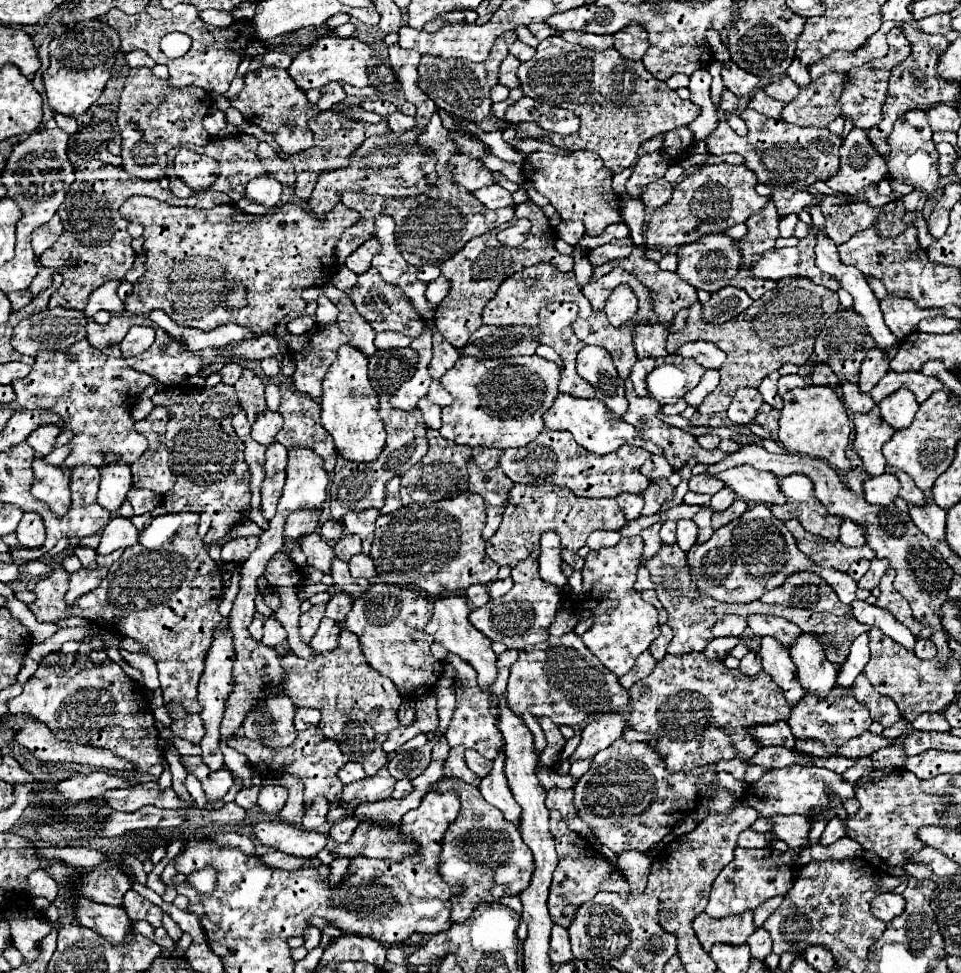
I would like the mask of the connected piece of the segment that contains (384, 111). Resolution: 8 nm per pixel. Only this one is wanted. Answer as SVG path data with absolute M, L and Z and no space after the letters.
M367 100L367 102L361 102L361 108L367 108L369 112L379 114L383 120L387 120L387 116L389 116L391 112L397 112L397 106L391 104L391 102L385 102L385 100L375 100L375 102Z

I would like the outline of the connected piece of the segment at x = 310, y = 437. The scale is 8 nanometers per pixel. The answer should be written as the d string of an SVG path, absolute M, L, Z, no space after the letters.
M289 382L279 384L279 392L281 392L279 412L283 414L285 424L277 434L277 442L281 442L283 446L307 446L307 448L311 448L315 454L319 454L325 460L325 472L333 472L333 468L335 468L335 444L333 444L329 432L321 426L321 420L319 420L321 408L315 400L311 400L309 396L299 396L299 392L295 392L291 388L293 386Z

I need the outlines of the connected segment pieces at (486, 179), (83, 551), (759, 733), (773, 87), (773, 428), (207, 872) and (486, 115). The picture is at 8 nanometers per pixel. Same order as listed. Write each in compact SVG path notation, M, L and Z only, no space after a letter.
M453 154L447 168L451 170L455 184L467 188L469 192L479 190L479 188L495 182L491 170L487 170L481 160L475 160L465 154Z
M75 548L73 552L75 552L75 556L81 560L83 568L91 568L91 570L97 568L97 562L95 562L97 552L95 552L95 550L91 550L91 548Z
M787 722L755 726L753 736L761 746L785 746L789 750L795 748L795 736L791 734L791 728Z
M783 76L781 80L771 82L771 84L763 86L763 88L765 88L765 92L767 92L771 98L781 100L781 102L785 102L785 104L789 104L791 100L795 100L795 96L799 94L799 86L797 86L789 76Z
M771 410L769 414L757 414L755 416L755 422L759 424L759 426L763 426L765 430L769 430L769 432L777 432L777 420L779 420L779 410Z
M203 868L203 870L195 870L191 872L191 876L187 876L187 882L201 894L211 894L215 890L217 884L217 872L211 868Z
M499 36L485 62L473 64L469 60L439 60L435 56L423 56L419 64L419 88L437 104L437 108L479 124L481 128L493 126L489 90L499 80L499 66L509 56L509 44L513 38Z

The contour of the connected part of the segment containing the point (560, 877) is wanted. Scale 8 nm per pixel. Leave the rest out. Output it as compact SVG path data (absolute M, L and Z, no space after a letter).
M551 810L551 834L555 836L555 850L559 856L549 892L549 916L553 924L569 928L577 908L595 898L597 892L615 892L619 896L629 896L627 880L623 880L623 874L603 858L599 846L593 846L583 836L569 830L557 810Z

